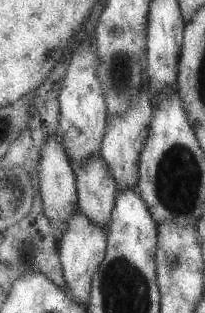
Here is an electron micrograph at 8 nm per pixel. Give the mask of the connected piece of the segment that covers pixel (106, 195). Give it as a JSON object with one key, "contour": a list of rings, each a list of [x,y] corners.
{"contour":[[[99,154],[89,156],[75,172],[79,212],[90,223],[107,228],[117,188],[104,160]]]}

